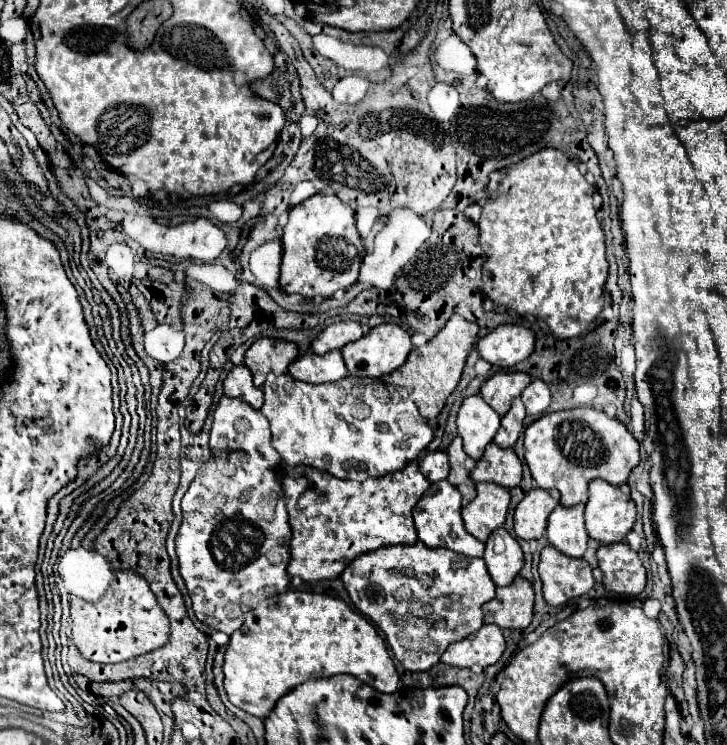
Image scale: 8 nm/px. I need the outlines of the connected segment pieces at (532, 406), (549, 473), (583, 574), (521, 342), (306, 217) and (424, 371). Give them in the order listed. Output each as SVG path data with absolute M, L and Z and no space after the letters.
M533 380L521 394L523 404L527 408L527 414L531 416L541 416L543 412L547 412L549 404L551 404L551 392L549 386L543 380Z
M573 408L549 412L535 420L533 424L529 424L525 430L525 462L539 488L543 490L557 488L561 492L561 504L575 506L587 502L587 486L597 476L603 476L603 480L611 482L613 486L621 486L623 482L627 482L631 470L639 464L639 442L633 438L633 434L625 428L623 422L619 422L617 418L609 418L601 410Z
M553 546L543 548L539 574L543 580L543 596L551 606L561 606L567 600L589 592L595 584L587 560L567 558Z
M503 324L477 342L477 350L489 364L511 368L535 350L535 334L517 324Z
M313 194L311 198L293 206L281 240L285 244L279 278L283 292L299 294L303 298L329 298L333 292L349 288L357 282L365 248L361 244L351 206L337 196Z
M453 314L451 320L447 322L447 326L433 340L429 340L425 346L413 348L407 362L401 368L397 368L395 372L383 376L381 380L385 384L395 384L395 386L407 388L409 396L417 404L421 416L427 420L433 420L443 410L447 396L459 384L465 360L477 342L477 334L479 334L477 324L463 320L463 316L459 316L459 314Z

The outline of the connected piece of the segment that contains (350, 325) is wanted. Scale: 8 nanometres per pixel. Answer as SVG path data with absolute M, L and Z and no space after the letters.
M337 322L327 326L311 344L315 354L325 354L331 350L339 350L349 342L355 342L363 336L363 326L359 322Z

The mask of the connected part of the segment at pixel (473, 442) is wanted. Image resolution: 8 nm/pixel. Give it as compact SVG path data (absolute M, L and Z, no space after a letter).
M477 394L463 400L457 414L459 436L463 438L465 452L479 460L483 456L485 446L493 440L499 430L499 414Z

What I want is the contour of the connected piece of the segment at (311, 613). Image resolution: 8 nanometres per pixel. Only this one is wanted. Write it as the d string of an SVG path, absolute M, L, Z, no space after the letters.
M289 590L277 596L271 596L257 604L247 616L239 632L231 634L227 652L225 652L225 690L237 708L257 716L267 718L275 702L285 696L291 688L301 682L315 678L329 678L335 674L351 674L373 686L379 692L395 692L399 688L399 674L393 666L393 660L387 654L387 646L377 630L357 612L353 612L343 600L331 598L325 594L311 594Z

